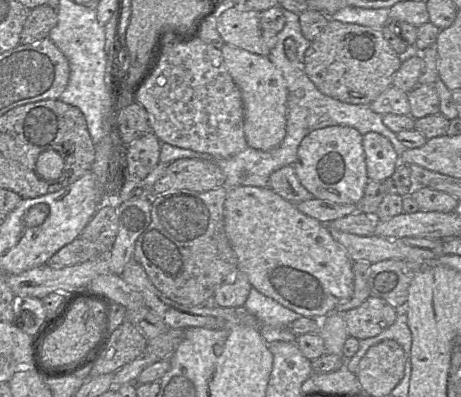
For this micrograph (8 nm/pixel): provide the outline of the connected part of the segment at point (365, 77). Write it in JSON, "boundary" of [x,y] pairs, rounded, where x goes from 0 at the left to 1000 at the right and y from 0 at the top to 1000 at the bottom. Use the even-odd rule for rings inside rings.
{"boundary":[[[714,48],[662,134],[659,181],[703,239],[753,262],[803,264],[850,217],[852,194],[870,159],[866,136],[837,103],[829,76]]]}

